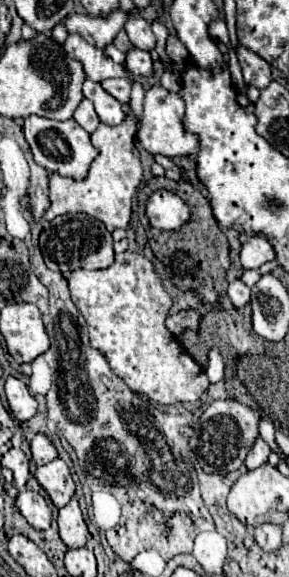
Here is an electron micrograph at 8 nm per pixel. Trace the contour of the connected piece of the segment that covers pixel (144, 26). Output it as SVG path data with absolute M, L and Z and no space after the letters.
M130 16L128 22L126 22L126 32L128 32L128 38L130 42L140 48L140 50L154 50L156 46L156 38L154 38L154 32L150 28L150 24L144 20L144 18L136 18L136 16Z

